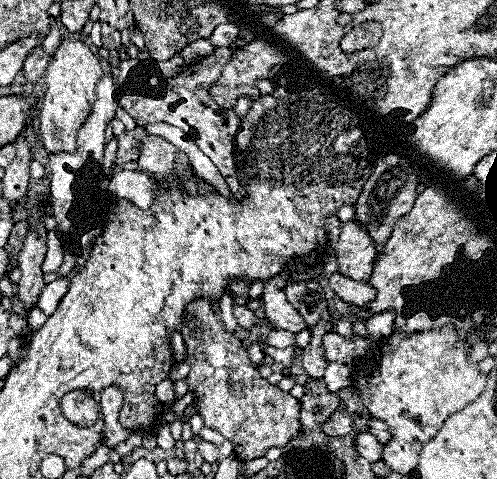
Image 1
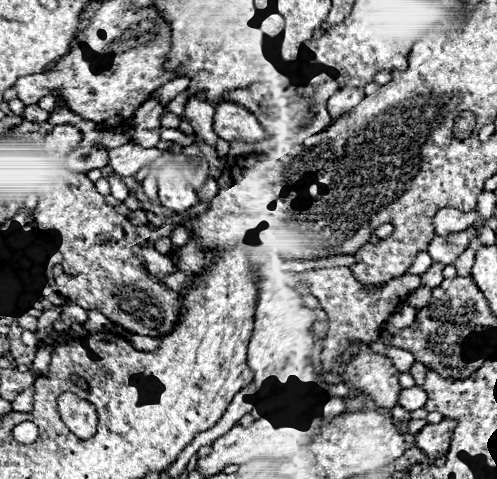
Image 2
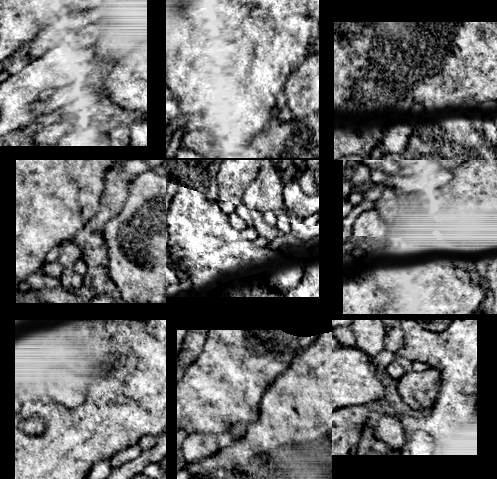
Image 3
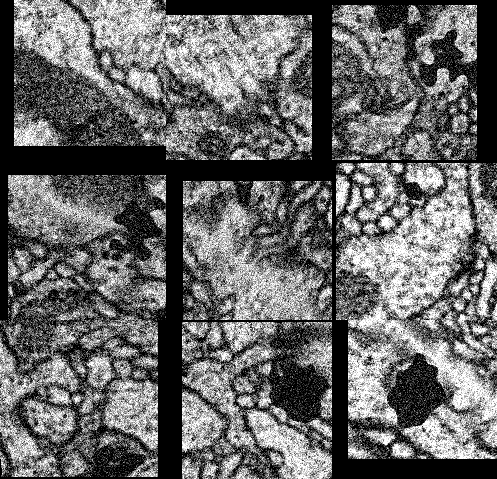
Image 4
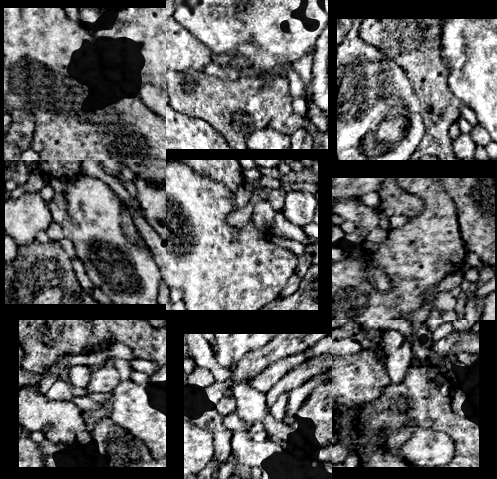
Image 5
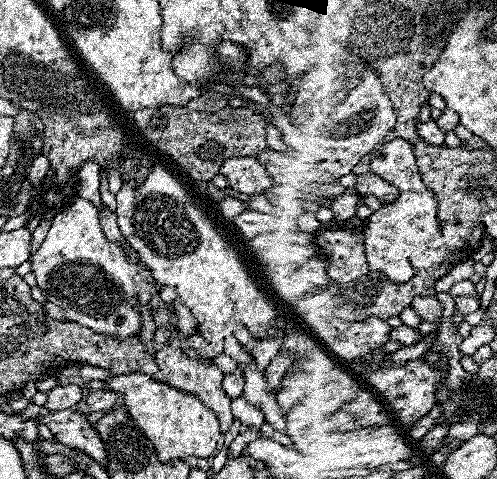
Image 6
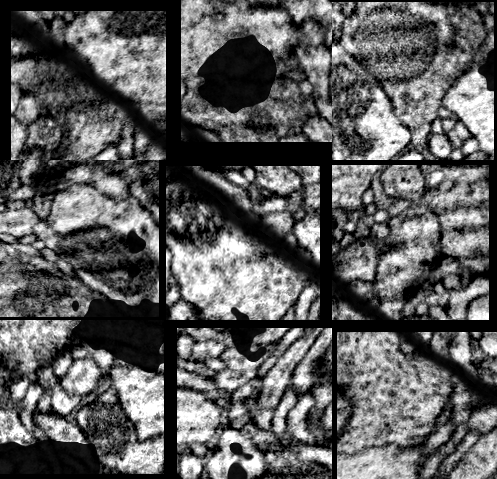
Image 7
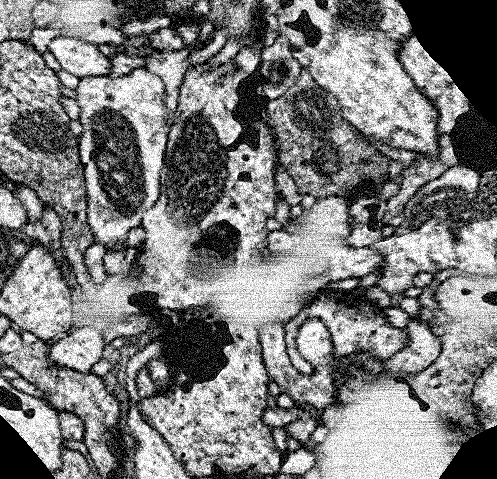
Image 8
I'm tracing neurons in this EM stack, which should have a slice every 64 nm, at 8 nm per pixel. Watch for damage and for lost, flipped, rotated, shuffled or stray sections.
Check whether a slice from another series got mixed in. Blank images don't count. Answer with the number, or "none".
none

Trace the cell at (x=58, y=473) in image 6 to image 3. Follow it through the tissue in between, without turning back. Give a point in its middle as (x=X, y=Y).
(x=389, y=431)

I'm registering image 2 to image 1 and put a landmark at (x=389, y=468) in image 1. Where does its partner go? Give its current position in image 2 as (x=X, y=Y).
(x=14, y=101)

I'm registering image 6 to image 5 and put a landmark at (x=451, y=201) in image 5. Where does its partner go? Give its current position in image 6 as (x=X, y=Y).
(x=432, y=189)

